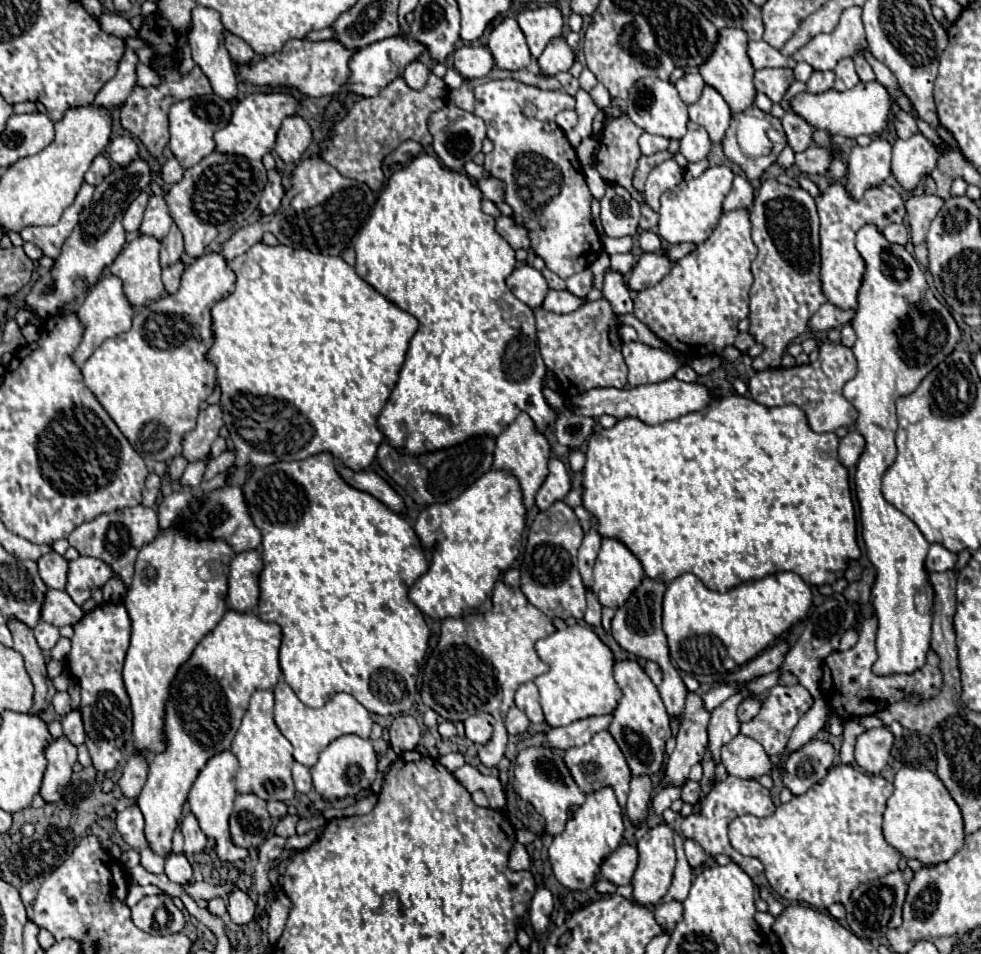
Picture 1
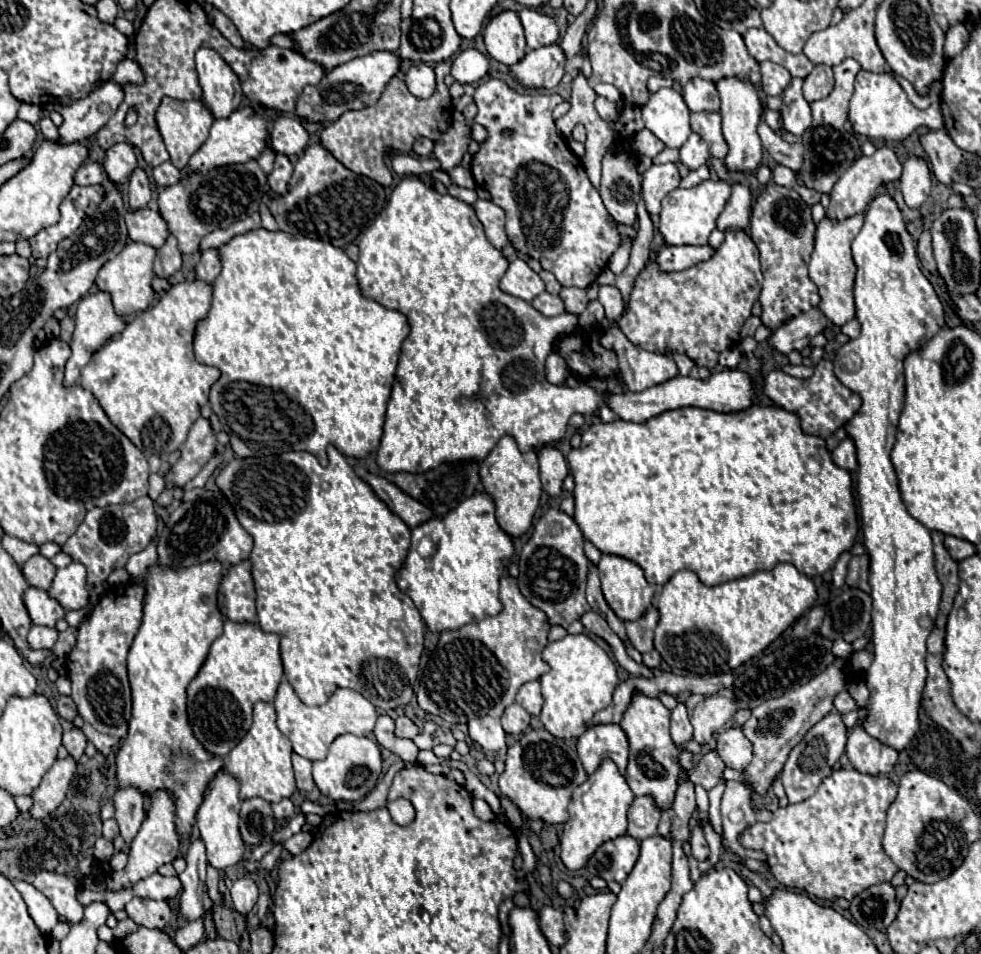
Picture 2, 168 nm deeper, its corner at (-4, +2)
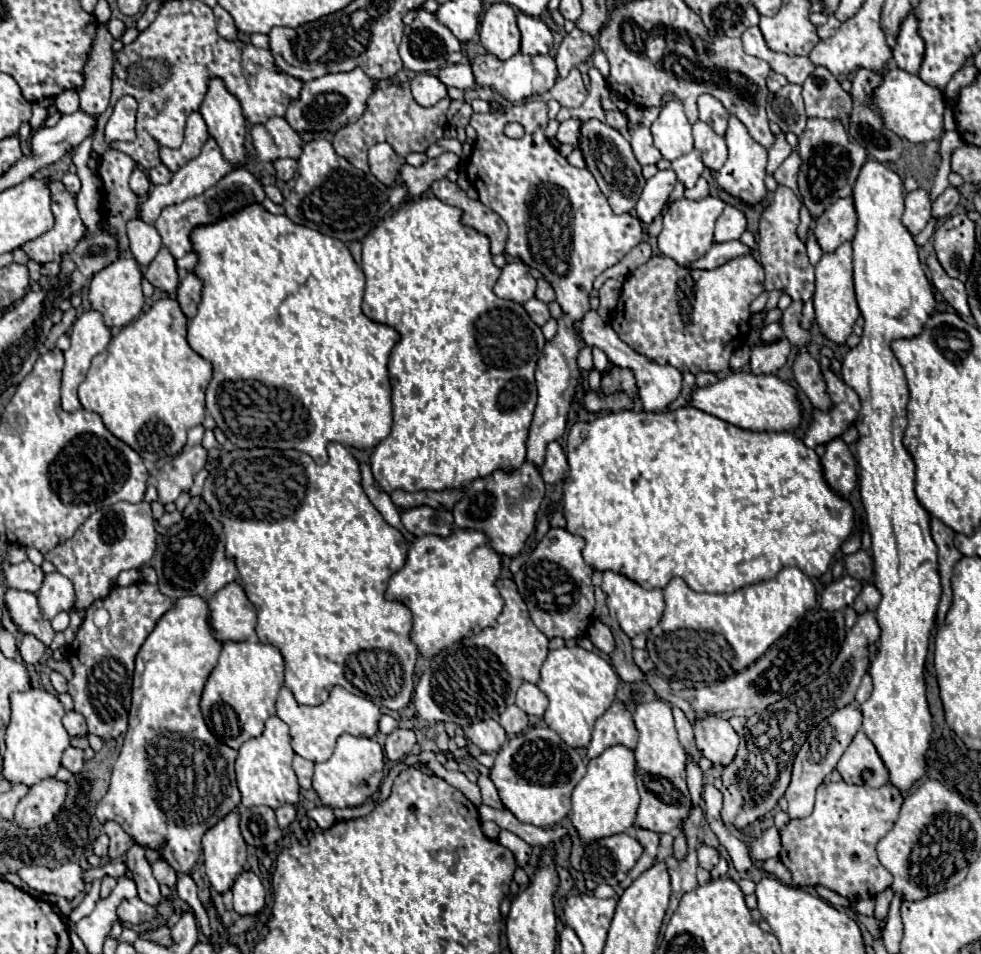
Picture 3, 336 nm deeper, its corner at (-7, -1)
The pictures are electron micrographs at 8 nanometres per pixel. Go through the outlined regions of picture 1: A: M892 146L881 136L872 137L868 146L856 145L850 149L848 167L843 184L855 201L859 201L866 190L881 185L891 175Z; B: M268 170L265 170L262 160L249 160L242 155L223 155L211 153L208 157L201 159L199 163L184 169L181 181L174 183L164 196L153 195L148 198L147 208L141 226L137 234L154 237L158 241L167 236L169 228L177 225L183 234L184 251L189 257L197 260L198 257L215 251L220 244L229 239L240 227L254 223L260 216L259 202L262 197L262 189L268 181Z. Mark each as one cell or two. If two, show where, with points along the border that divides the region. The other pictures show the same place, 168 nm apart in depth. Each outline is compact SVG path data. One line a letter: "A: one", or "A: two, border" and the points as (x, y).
A: one
B: two, border (164, 196), (166, 210), (174, 223)

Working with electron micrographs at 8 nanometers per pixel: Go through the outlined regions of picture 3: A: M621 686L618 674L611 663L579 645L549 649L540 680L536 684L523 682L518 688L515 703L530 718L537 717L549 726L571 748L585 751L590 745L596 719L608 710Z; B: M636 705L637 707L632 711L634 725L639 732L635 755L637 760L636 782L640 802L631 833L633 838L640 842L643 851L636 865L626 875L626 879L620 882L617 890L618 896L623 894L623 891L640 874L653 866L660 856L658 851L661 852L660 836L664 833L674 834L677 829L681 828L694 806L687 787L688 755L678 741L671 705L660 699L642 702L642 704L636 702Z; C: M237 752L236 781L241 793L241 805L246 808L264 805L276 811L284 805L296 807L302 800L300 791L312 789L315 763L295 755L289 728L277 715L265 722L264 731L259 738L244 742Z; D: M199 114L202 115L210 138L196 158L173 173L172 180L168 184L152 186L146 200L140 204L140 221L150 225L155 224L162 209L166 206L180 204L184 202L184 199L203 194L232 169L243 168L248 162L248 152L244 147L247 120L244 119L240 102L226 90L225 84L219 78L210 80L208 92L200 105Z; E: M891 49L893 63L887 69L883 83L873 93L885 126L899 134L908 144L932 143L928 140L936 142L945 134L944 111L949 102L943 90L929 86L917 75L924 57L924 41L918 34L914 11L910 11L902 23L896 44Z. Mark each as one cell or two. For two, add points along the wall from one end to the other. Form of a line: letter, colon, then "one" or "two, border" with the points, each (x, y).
A: two, border (536, 684), (548, 701), (541, 720)
B: two, border (633, 829), (649, 829), (660, 835)
C: two, border (294, 754), (291, 765), (298, 785), (302, 789)
D: two, border (210, 137), (218, 146), (221, 155), (234, 168)
E: two, border (893, 63), (905, 69), (916, 75)

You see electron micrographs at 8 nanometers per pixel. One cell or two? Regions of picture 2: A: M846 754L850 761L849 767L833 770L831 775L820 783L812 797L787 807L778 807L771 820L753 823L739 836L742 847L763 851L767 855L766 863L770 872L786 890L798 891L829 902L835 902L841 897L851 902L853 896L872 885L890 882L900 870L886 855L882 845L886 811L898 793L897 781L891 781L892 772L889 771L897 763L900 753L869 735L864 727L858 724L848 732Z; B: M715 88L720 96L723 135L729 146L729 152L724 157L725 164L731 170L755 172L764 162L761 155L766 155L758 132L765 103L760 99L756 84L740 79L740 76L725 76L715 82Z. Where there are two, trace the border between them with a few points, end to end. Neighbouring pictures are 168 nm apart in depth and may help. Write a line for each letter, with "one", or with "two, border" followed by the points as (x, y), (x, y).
A: two, border (849, 767), (867, 774), (890, 775)
B: one

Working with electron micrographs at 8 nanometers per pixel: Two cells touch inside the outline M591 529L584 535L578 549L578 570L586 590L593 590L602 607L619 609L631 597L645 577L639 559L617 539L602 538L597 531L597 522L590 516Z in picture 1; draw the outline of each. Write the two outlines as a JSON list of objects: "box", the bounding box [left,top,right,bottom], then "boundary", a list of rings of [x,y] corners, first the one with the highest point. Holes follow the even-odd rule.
[{"box":[578,516,602,590],"boundary":[[[590,516],[591,529],[584,535],[583,542],[578,549],[578,570],[581,574],[583,586],[592,590],[594,577],[593,567],[600,551],[602,535],[597,531],[597,522]]]},{"box":[592,538,645,609],"boundary":[[[602,538],[592,590],[602,607],[619,609],[645,577],[639,559],[617,539]]]}]

